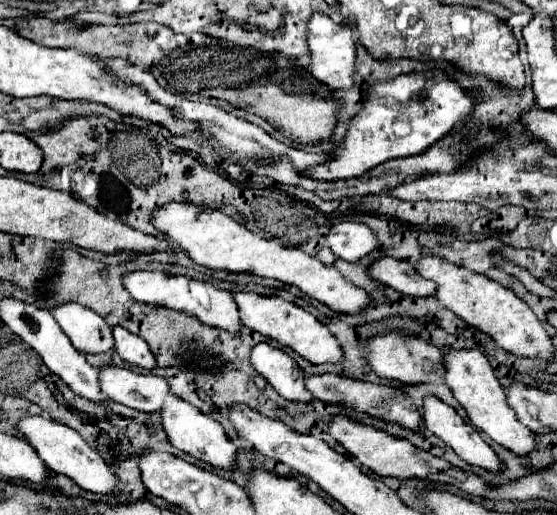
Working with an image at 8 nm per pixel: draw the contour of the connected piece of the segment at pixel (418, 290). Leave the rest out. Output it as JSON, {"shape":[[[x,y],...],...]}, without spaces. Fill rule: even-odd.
{"shape":[[[381,258],[371,266],[371,276],[407,296],[435,296],[437,284],[423,278],[413,264],[397,258]]]}

